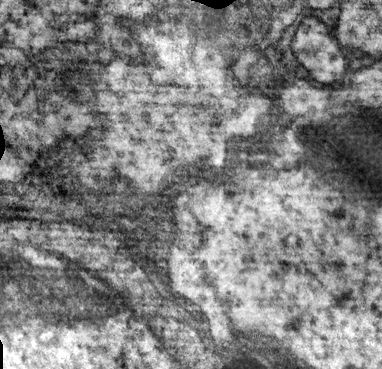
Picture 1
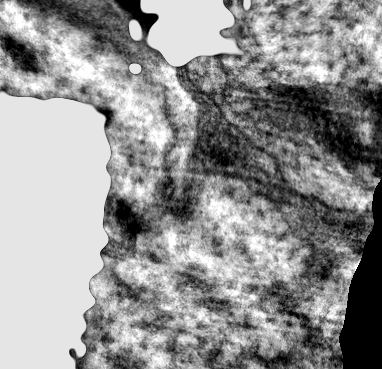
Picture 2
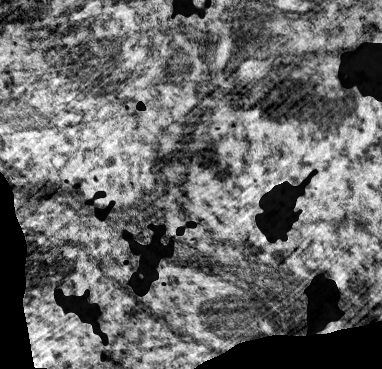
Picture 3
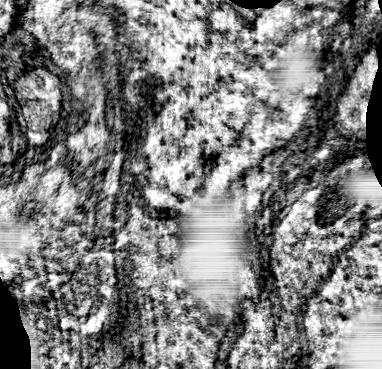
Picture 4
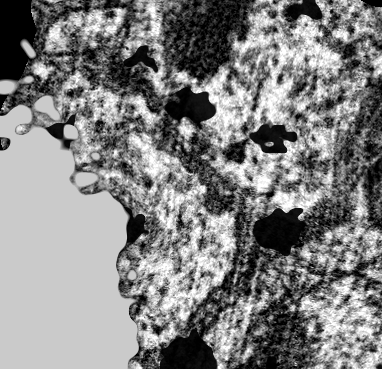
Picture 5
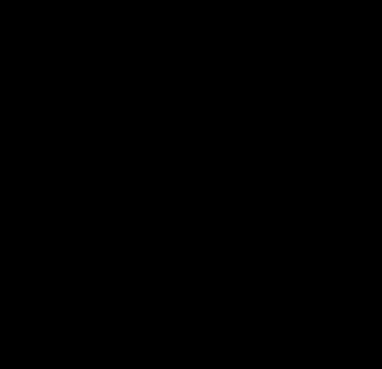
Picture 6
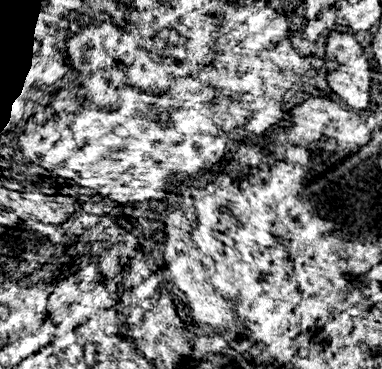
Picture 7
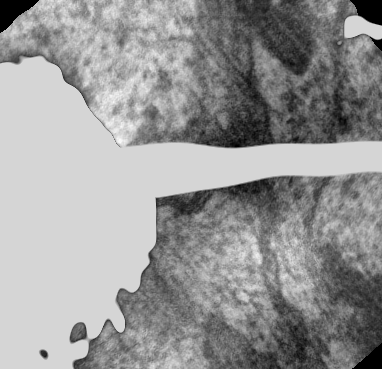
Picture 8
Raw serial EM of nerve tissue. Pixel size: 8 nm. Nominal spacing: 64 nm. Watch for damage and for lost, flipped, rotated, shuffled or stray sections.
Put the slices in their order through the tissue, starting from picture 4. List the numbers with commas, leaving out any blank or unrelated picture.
4, 8, 3, 5, 7, 2, 1

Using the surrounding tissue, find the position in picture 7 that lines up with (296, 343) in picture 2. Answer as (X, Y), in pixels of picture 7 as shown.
(82, 35)

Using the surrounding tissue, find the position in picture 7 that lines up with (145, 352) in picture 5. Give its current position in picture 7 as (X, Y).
(10, 133)

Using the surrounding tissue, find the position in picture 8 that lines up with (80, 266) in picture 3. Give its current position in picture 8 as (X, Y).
(317, 239)

